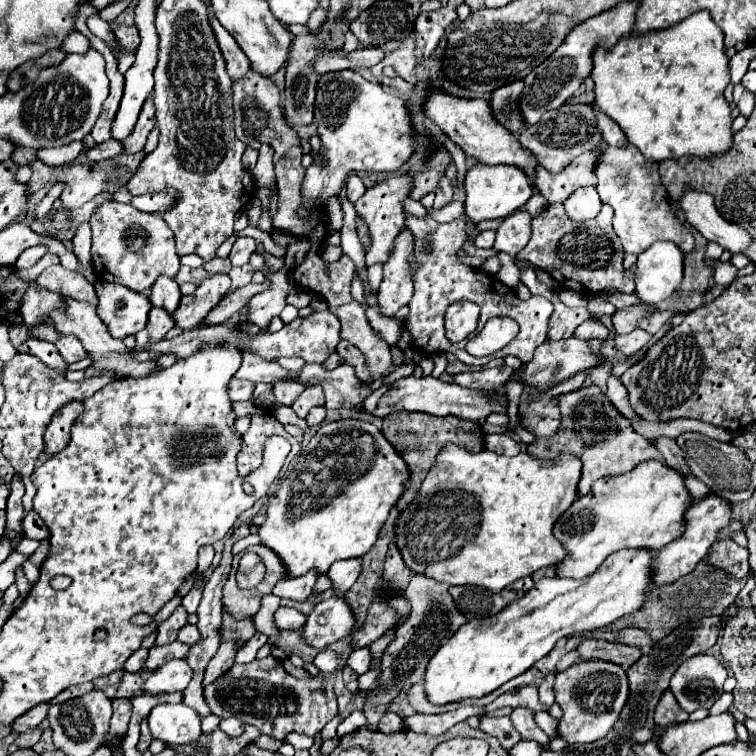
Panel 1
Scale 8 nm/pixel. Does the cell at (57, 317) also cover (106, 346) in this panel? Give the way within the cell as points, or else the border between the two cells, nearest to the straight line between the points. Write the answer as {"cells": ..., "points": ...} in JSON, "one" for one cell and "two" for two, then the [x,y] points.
{"cells":"one","points":[[82,333]]}

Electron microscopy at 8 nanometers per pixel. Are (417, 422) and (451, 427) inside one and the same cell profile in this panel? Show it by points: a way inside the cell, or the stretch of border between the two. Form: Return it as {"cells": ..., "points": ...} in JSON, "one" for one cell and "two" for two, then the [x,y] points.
{"cells":"one","points":[[434,422]]}

